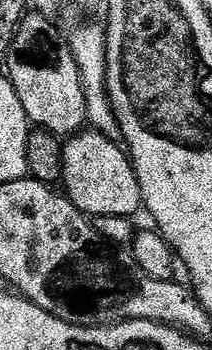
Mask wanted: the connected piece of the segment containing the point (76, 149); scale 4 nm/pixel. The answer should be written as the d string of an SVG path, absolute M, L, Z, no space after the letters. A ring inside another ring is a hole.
M82 131L66 140L61 151L61 181L65 190L64 196L82 215L88 215L93 219L103 217L128 217L134 216L136 209L142 208L141 189L137 185L137 175L133 172L133 166L126 150L120 144L116 145L109 137L104 137L104 132Z

